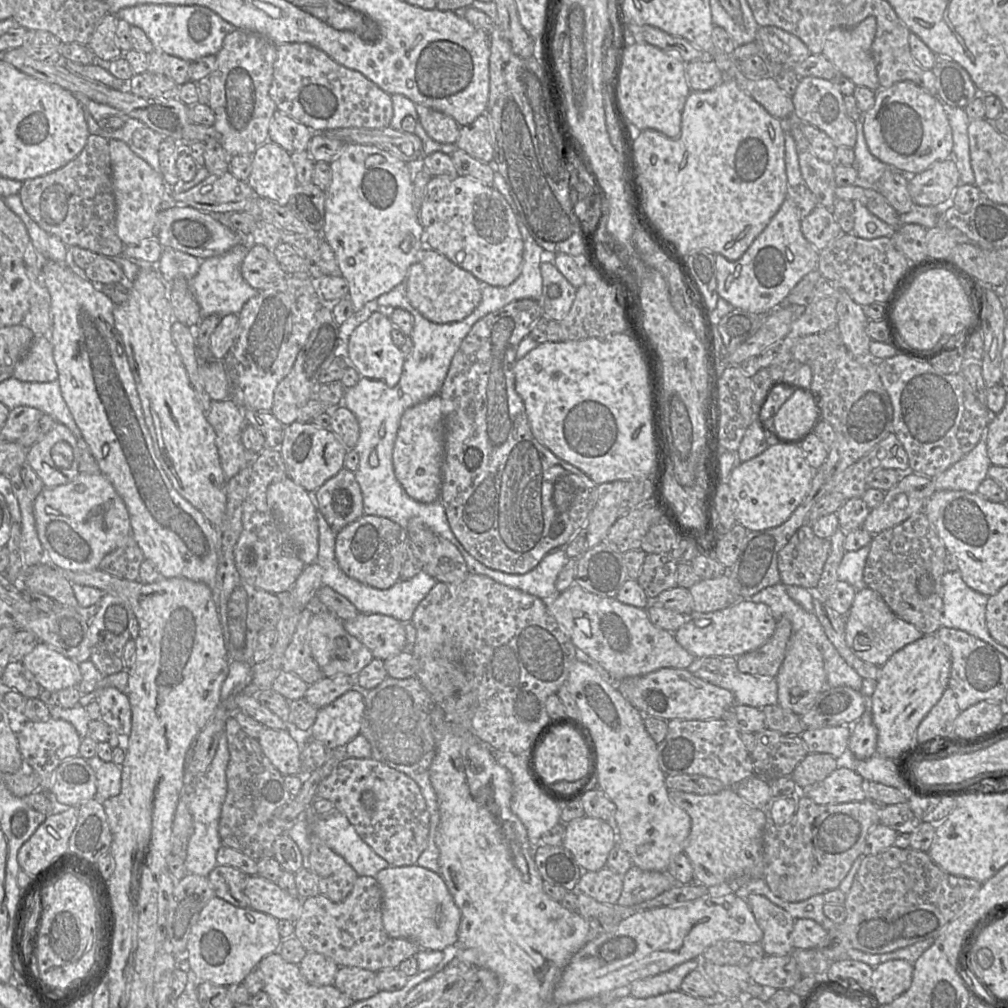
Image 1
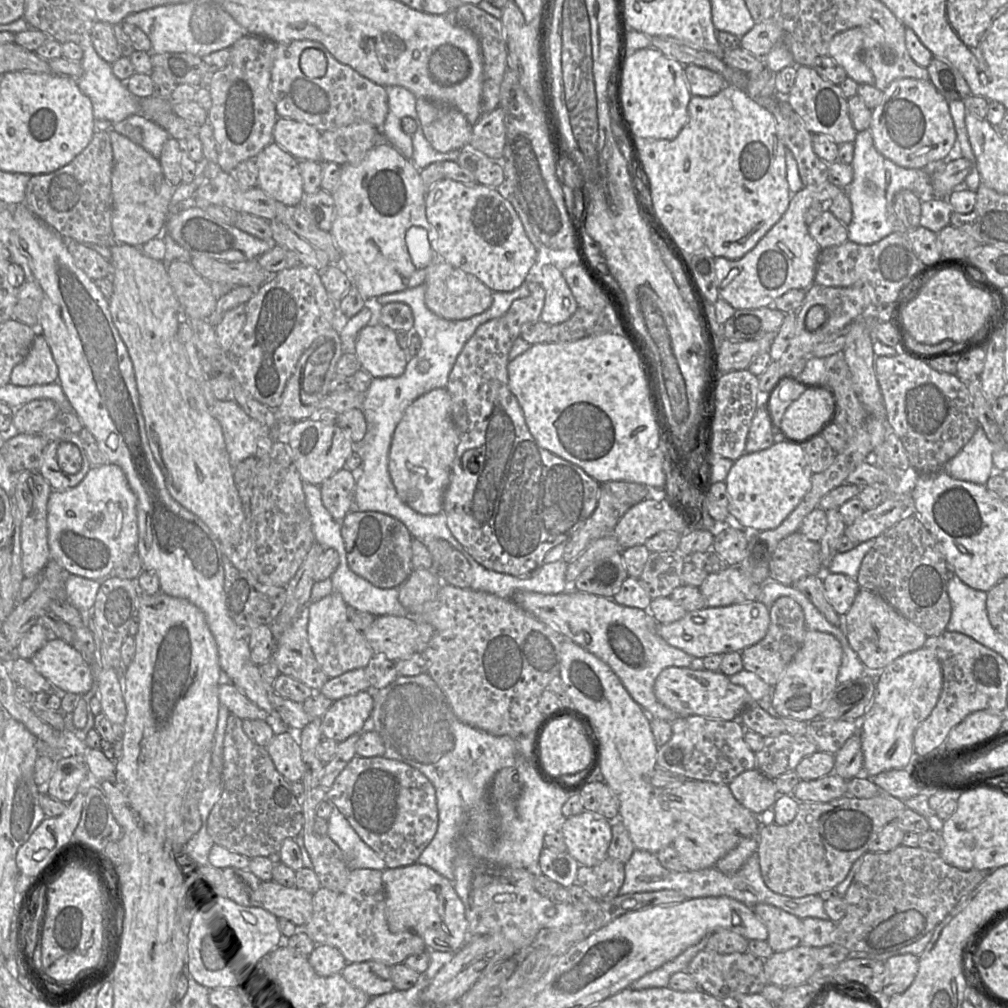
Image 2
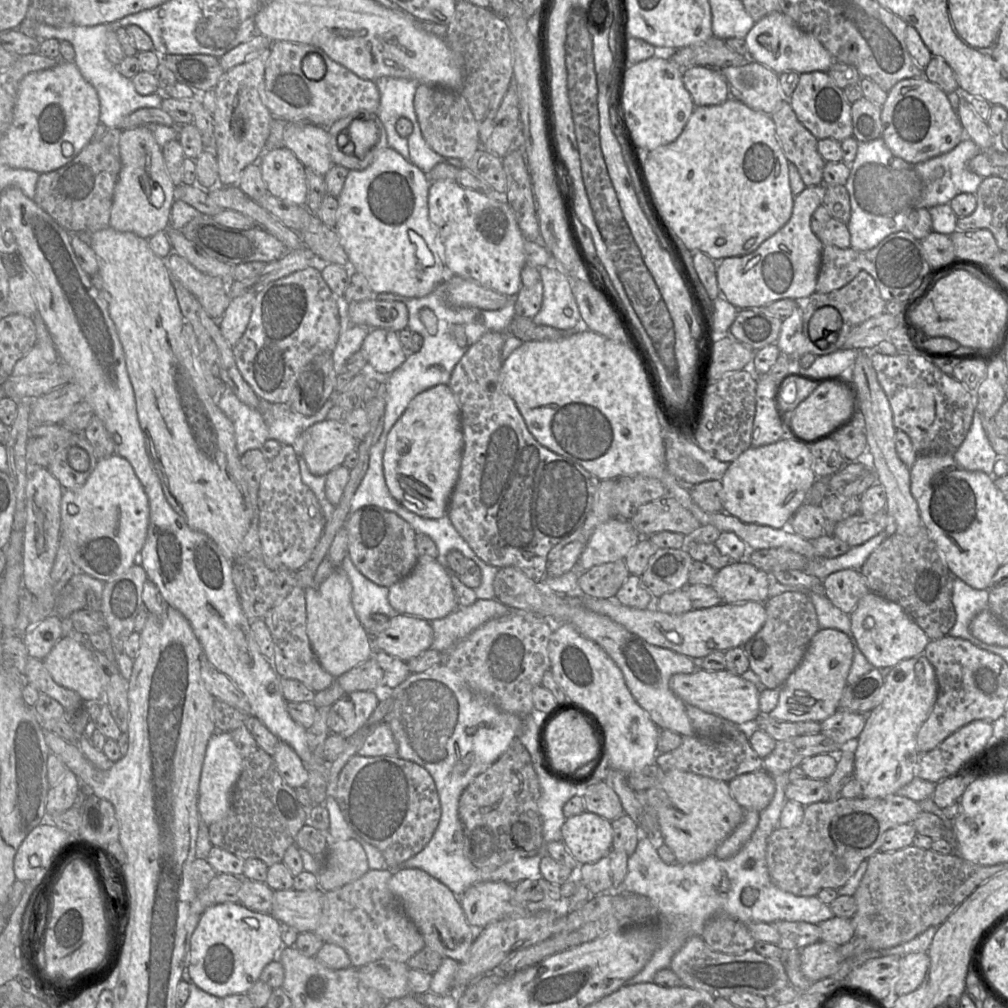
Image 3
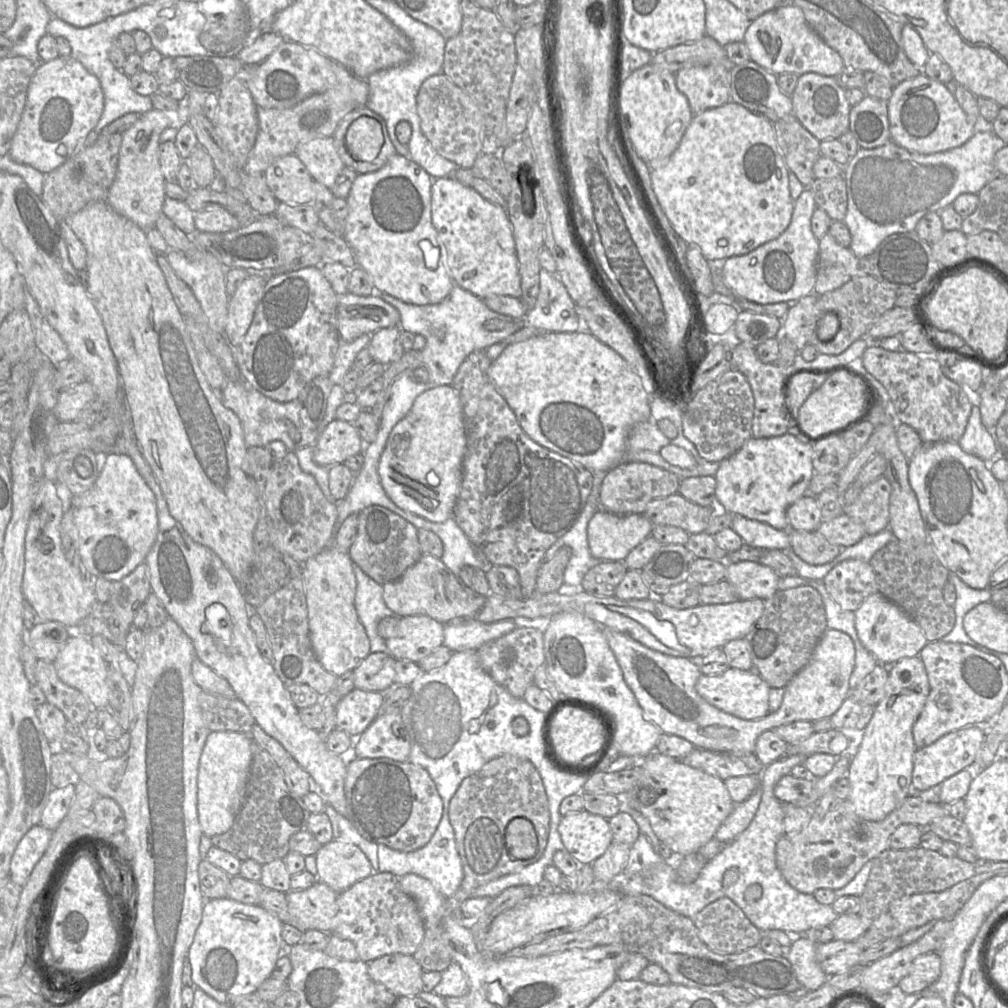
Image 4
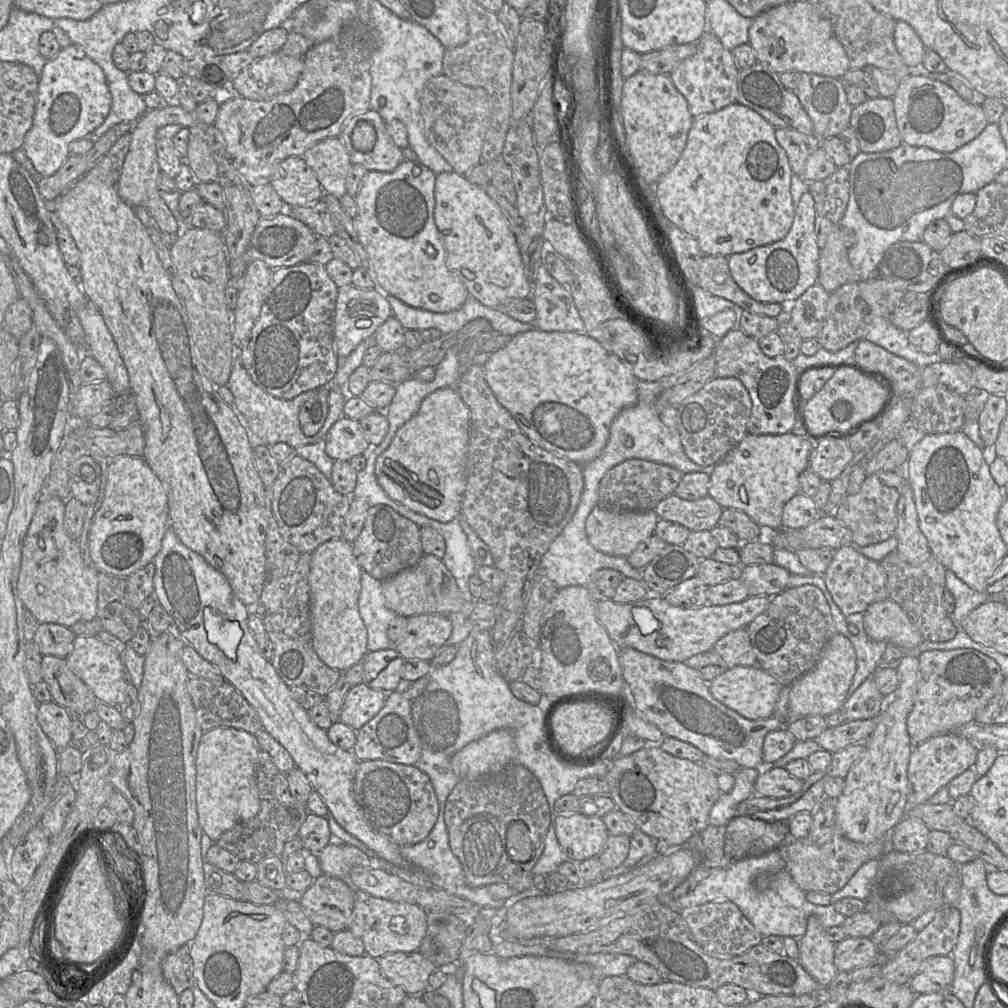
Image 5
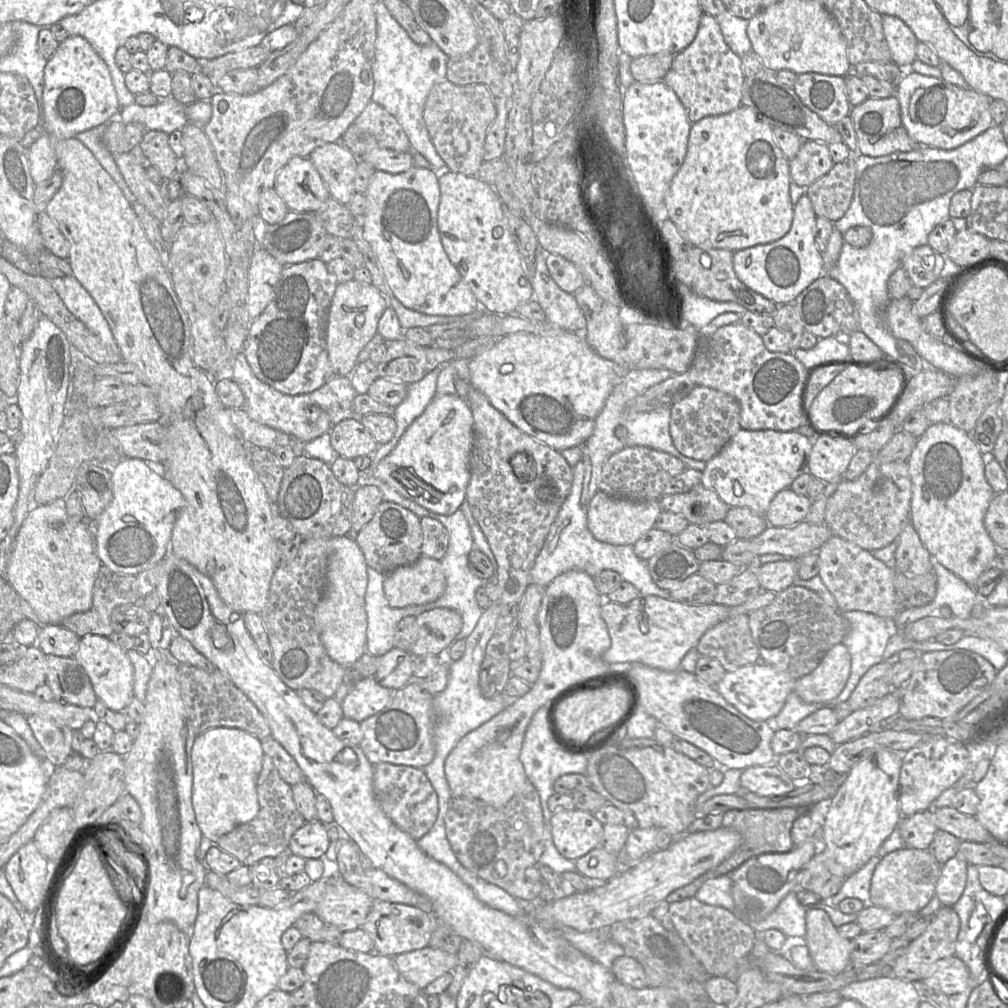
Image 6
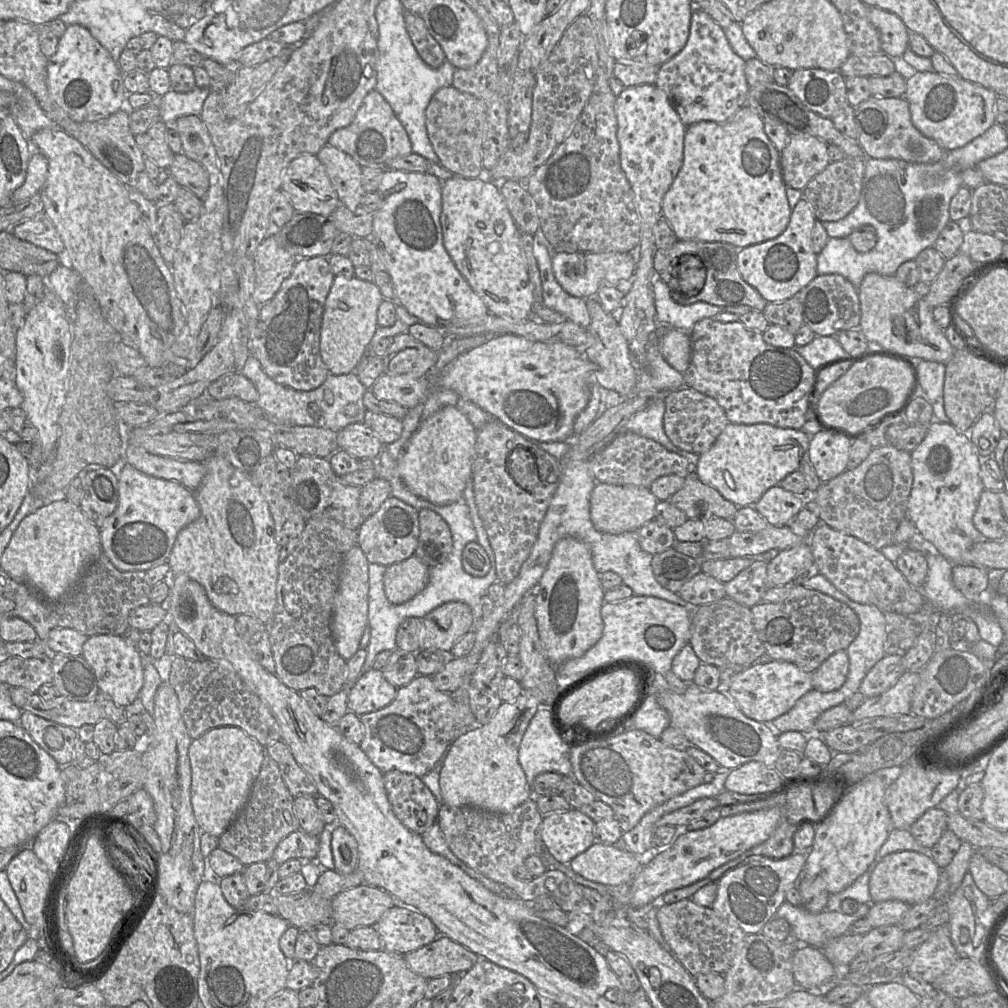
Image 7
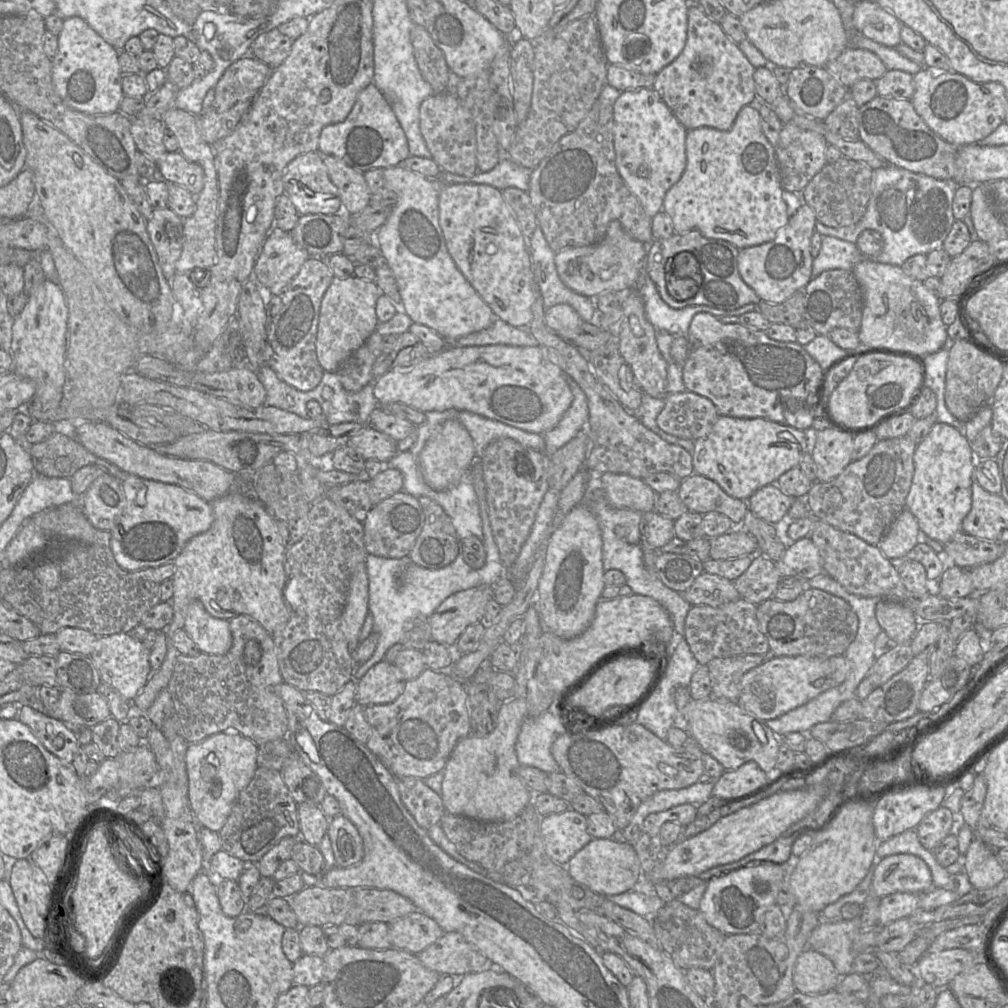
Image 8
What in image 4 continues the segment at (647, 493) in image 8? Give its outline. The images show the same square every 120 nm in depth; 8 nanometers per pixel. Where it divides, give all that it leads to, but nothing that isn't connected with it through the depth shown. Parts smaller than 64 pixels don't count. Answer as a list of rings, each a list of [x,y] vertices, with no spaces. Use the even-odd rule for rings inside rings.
[[[599,510],[588,524],[590,552],[601,561],[623,562],[653,528],[643,514],[614,515]]]

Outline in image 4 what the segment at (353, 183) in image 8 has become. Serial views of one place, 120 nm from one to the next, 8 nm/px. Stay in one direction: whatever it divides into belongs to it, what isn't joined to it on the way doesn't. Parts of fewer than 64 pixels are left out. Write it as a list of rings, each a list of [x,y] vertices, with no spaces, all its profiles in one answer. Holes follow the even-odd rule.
[[[333,136],[318,137],[300,144],[295,154],[315,181],[331,188],[345,167],[334,145]]]

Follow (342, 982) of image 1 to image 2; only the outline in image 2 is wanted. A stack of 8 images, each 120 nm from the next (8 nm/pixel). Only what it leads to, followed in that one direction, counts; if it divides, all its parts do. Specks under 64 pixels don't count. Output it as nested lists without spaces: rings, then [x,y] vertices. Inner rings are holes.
[[[376,961],[347,963],[341,974],[350,985],[362,990],[371,998],[394,990],[390,966]]]

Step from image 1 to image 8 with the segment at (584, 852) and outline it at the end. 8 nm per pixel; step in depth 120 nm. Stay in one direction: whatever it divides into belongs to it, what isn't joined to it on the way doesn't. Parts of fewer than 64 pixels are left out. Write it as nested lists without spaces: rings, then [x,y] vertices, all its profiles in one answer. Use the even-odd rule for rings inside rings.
[[[569,808],[540,819],[540,834],[549,858],[567,865],[593,838],[587,832],[587,817]]]

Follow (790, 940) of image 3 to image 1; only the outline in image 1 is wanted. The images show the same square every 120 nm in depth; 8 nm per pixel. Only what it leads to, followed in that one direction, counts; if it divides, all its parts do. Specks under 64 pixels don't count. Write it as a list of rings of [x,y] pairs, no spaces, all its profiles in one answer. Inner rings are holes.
[[[744,894],[754,918],[763,932],[760,941],[766,955],[784,956],[791,954],[790,941],[795,919],[783,908],[775,905],[763,895]]]

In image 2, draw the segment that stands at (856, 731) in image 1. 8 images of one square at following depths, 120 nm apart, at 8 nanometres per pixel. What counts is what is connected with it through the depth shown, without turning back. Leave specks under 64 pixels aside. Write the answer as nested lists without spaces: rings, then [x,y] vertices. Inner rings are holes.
[[[860,733],[852,735],[834,756],[833,773],[847,781],[862,774],[864,758]]]

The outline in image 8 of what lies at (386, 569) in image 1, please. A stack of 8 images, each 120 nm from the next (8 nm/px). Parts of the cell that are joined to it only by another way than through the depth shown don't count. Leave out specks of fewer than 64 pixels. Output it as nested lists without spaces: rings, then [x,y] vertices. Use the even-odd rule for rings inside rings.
[[[400,491],[373,506],[362,523],[364,545],[368,555],[401,559],[408,557],[424,525],[424,514],[418,498]]]

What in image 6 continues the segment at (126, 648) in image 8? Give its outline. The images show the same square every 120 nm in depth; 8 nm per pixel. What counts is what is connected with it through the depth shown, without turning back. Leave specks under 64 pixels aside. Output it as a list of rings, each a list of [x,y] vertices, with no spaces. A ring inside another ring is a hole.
[[[85,635],[80,638],[78,649],[73,657],[88,675],[97,698],[107,708],[123,711],[130,704],[134,698],[134,669],[126,650],[113,643],[108,637]]]

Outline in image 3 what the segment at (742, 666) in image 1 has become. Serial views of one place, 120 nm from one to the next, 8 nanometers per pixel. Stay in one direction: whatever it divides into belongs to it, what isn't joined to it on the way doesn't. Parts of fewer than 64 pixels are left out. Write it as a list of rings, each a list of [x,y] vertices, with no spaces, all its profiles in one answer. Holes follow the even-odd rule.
[[[784,592],[765,602],[766,621],[743,646],[750,669],[767,689],[779,689],[801,663],[812,637],[820,630],[811,599],[801,592]]]

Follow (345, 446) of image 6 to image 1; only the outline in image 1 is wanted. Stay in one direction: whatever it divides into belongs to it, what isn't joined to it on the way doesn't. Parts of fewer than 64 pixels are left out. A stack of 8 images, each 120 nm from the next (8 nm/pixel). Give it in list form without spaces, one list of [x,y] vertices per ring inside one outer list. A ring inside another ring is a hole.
[[[296,421],[284,427],[279,450],[287,476],[308,492],[316,491],[344,468],[344,458],[348,451],[331,430],[319,428],[310,422]]]

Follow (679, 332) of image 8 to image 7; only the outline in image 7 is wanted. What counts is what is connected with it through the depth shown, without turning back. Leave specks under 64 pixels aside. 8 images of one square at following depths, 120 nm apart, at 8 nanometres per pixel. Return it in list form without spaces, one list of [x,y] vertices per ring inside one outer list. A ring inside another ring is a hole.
[[[659,278],[652,284],[656,321],[661,325],[690,333],[694,325],[703,318],[712,318],[720,313],[744,315],[753,310],[749,306],[721,307],[706,302],[680,305],[671,297],[668,285]]]

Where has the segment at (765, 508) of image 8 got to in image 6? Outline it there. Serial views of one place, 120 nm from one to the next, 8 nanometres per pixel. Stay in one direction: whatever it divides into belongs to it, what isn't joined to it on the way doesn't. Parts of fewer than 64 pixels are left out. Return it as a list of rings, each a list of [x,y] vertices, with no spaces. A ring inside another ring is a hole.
[[[790,488],[778,492],[772,499],[765,519],[770,526],[790,526],[805,521],[812,500],[806,495],[798,495]]]

